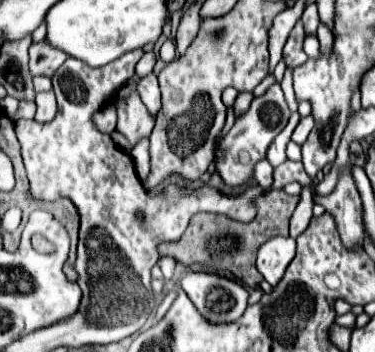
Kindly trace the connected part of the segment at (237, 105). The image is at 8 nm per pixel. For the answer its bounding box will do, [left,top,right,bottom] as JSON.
[234,92,254,117]

